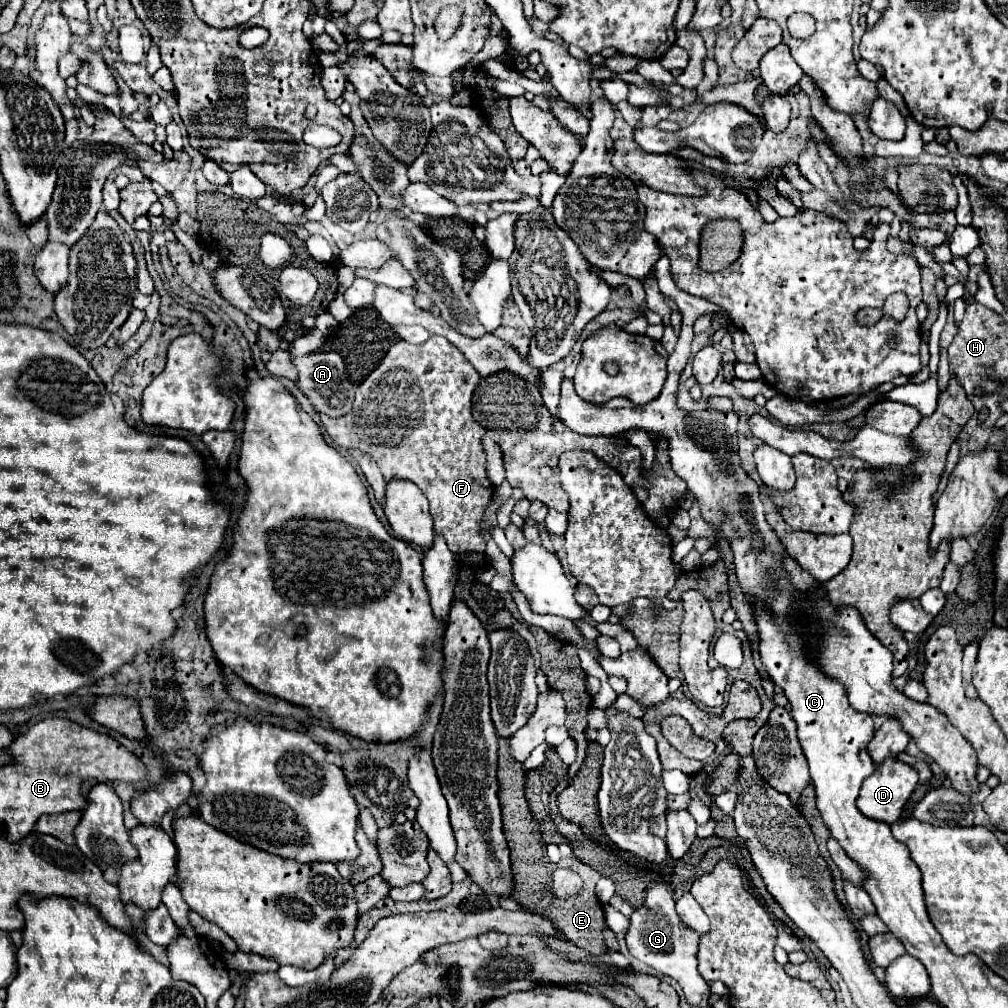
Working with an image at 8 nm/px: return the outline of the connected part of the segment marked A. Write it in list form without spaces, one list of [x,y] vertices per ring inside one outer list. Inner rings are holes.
[[[314,351],[314,353],[300,355],[300,357],[290,357],[290,359],[292,359],[294,367],[298,369],[296,385],[310,399],[314,409],[318,409],[320,413],[326,413],[328,417],[340,417],[340,415],[346,415],[352,409],[354,383],[348,381],[346,365],[344,365],[344,361],[338,353],[334,353],[334,351],[330,351],[330,353]]]

